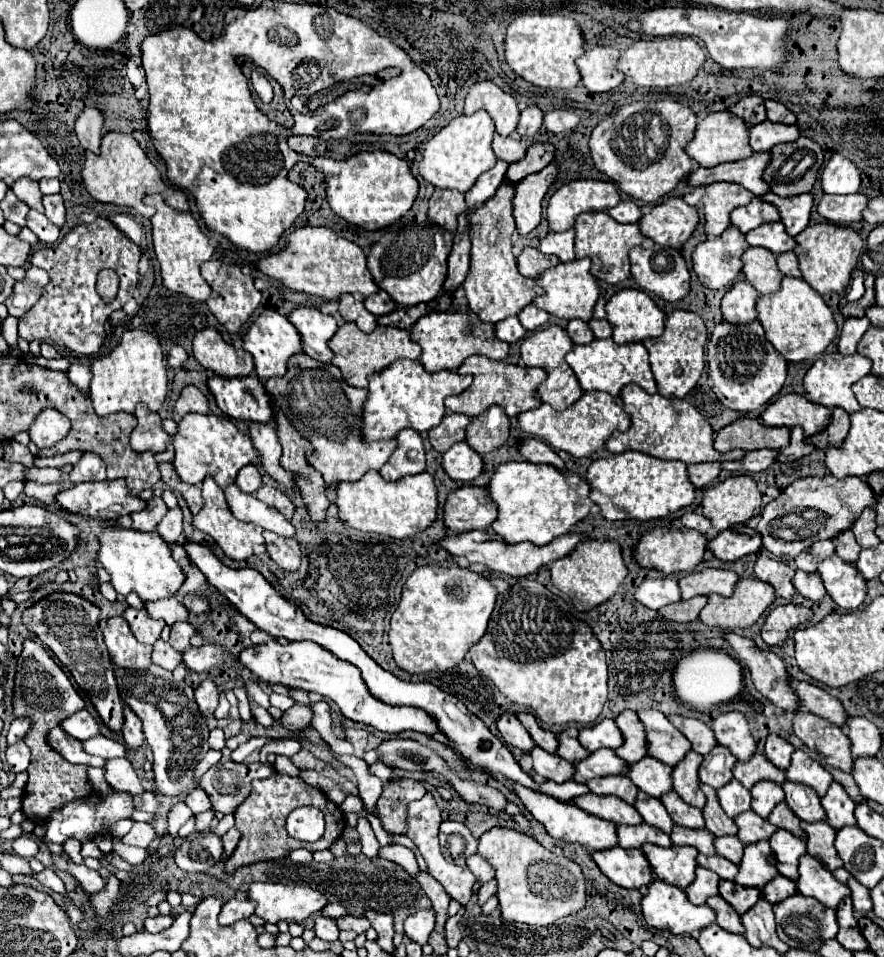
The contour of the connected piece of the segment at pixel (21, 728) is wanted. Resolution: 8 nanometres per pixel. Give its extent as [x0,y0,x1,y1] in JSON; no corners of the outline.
[6,719,30,743]

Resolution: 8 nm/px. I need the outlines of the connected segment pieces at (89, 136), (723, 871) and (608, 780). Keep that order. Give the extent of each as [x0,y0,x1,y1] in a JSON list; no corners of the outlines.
[[76,109,102,153],[698,855,738,881],[586,777,638,805]]

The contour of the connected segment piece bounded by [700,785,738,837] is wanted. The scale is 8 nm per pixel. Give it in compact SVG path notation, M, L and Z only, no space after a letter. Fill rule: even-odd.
M700 785L700 789L704 791L708 803L704 807L704 819L706 819L706 829L712 831L716 837L724 837L724 835L736 835L738 827L734 823L734 819L730 819L724 809L718 803L716 791L708 785Z

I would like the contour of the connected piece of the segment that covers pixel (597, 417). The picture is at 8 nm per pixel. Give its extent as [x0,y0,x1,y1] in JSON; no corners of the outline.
[518,391,632,457]

